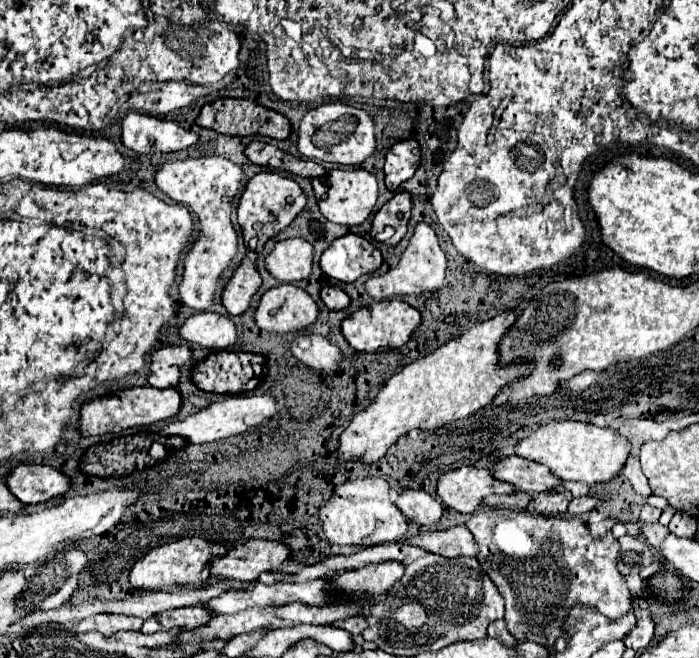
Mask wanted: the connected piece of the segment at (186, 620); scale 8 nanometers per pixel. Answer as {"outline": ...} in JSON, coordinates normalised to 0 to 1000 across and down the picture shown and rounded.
{"outline":[[[255,922],[246,929],[229,929],[220,938],[229,947],[232,959],[243,959],[246,953],[278,956],[300,944],[300,929],[292,922]]]}

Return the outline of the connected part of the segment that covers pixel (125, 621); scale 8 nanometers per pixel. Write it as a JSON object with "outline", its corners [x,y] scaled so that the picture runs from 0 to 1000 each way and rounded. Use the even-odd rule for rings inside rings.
{"outline":[[[134,935],[126,941],[117,941],[109,947],[109,959],[120,962],[120,959],[143,959],[146,965],[157,968],[166,959],[197,959],[203,953],[203,941],[200,938],[189,938],[189,935]]]}

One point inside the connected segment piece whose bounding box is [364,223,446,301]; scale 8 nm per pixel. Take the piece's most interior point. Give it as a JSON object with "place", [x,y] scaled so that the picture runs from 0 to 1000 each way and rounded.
{"place":[604,404]}

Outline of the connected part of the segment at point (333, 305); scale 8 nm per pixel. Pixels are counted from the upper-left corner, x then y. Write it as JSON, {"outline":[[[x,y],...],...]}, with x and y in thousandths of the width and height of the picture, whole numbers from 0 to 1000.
{"outline":[[[464,433],[458,439],[458,454],[469,470],[495,470],[501,464],[501,451],[486,436],[478,433]]]}

